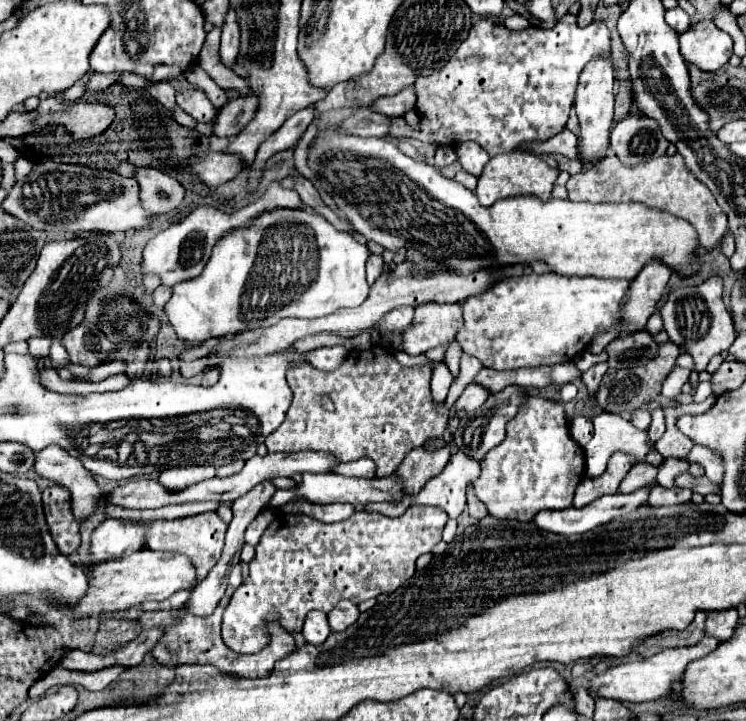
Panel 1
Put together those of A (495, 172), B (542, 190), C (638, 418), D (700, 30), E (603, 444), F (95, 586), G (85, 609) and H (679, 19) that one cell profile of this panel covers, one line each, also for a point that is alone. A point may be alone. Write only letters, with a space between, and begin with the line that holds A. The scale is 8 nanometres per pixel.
A B
C
D
E
F G
H

